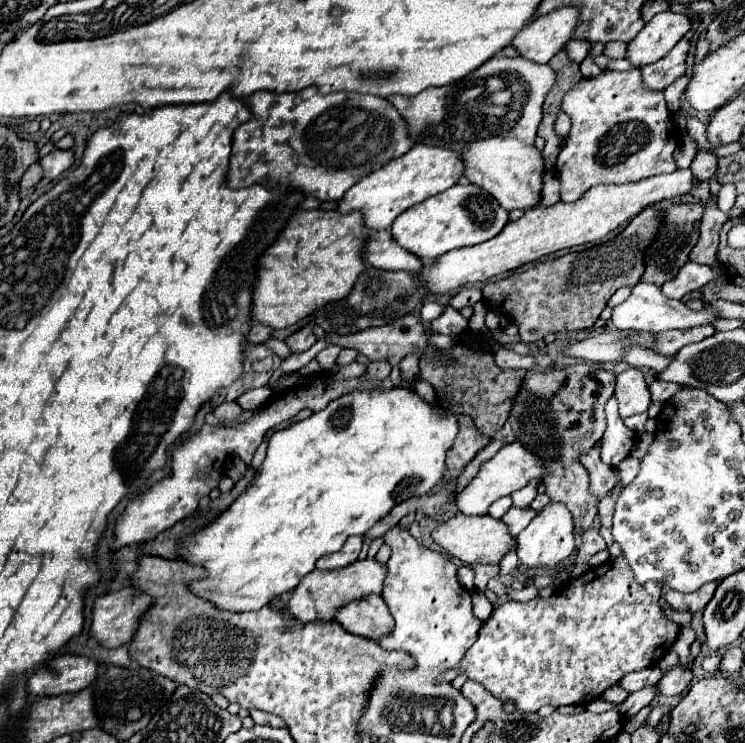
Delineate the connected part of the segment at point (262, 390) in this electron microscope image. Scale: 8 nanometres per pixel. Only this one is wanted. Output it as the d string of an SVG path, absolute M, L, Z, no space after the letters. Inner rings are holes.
M259 387L259 389L249 389L249 391L245 391L245 393L237 399L237 403L239 403L245 411L257 411L257 409L261 409L271 397L273 397L271 387Z

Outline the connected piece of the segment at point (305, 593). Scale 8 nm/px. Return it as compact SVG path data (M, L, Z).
M357 559L351 563L351 567L343 567L341 571L311 571L301 579L301 583L295 587L295 593L291 595L291 601L287 603L287 611L295 615L295 619L309 623L315 619L329 621L335 617L337 609L353 599L367 597L369 593L381 593L383 579L387 577L387 567L379 563L377 559Z

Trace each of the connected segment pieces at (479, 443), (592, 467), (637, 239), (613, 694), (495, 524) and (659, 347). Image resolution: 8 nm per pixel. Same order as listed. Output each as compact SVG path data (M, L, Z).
M459 415L459 427L461 427L461 431L459 431L459 435L455 439L455 445L447 453L445 481L459 477L463 467L475 457L475 453L489 443L487 437L481 437L475 431L475 425L473 425L469 415Z
M595 443L587 453L581 455L581 463L589 473L591 491L597 499L601 499L609 489L617 485L617 475L601 461L601 443Z
M647 207L615 239L593 247L591 251L569 253L553 261L539 263L527 271L483 285L483 299L495 311L507 315L519 325L519 337L535 343L547 333L565 333L589 329L599 319L609 297L623 285L637 285L645 271L645 249L655 241L663 223L663 211Z
M615 685L615 687L609 687L601 697L607 701L607 703L623 703L627 699L627 691L621 687L621 685Z
M457 513L447 523L441 523L437 531L433 531L433 539L453 557L463 561L465 565L481 563L481 565L495 565L499 563L509 551L515 551L515 537L507 531L507 525L489 517L467 517L463 513Z
M711 325L693 327L693 329L685 329L685 331L663 331L657 335L657 345L653 349L663 355L675 355L681 347L695 343L695 341L703 341L705 337L711 337L713 333L715 333L715 329Z

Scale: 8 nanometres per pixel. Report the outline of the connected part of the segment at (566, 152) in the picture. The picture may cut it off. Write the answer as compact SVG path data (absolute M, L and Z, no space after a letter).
M639 69L603 71L593 79L581 79L571 91L565 93L561 109L571 117L573 123L555 163L561 179L561 201L577 201L593 185L629 183L659 173L671 173L677 169L673 151L677 149L679 135L675 139L671 111L667 109L667 101L661 91L647 89Z

